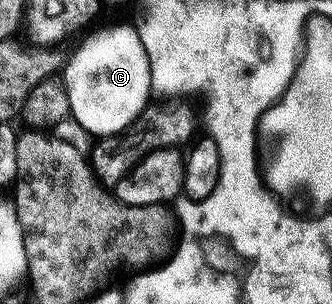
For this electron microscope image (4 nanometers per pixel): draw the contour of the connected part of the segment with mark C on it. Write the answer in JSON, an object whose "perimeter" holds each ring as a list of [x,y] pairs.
{"perimeter":[[[134,26],[103,27],[95,31],[72,55],[67,68],[61,71],[65,89],[69,93],[70,118],[80,123],[82,130],[91,137],[118,135],[122,133],[134,119],[149,106],[152,98],[151,62],[147,56],[145,45],[141,45],[141,37]]]}

